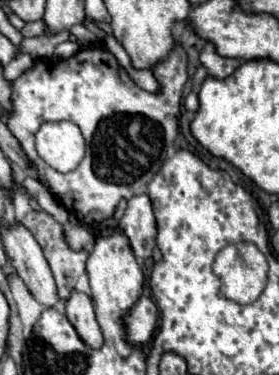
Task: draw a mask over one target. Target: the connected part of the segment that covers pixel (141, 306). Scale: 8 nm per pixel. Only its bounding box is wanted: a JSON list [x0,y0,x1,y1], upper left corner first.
[125,296,159,346]

